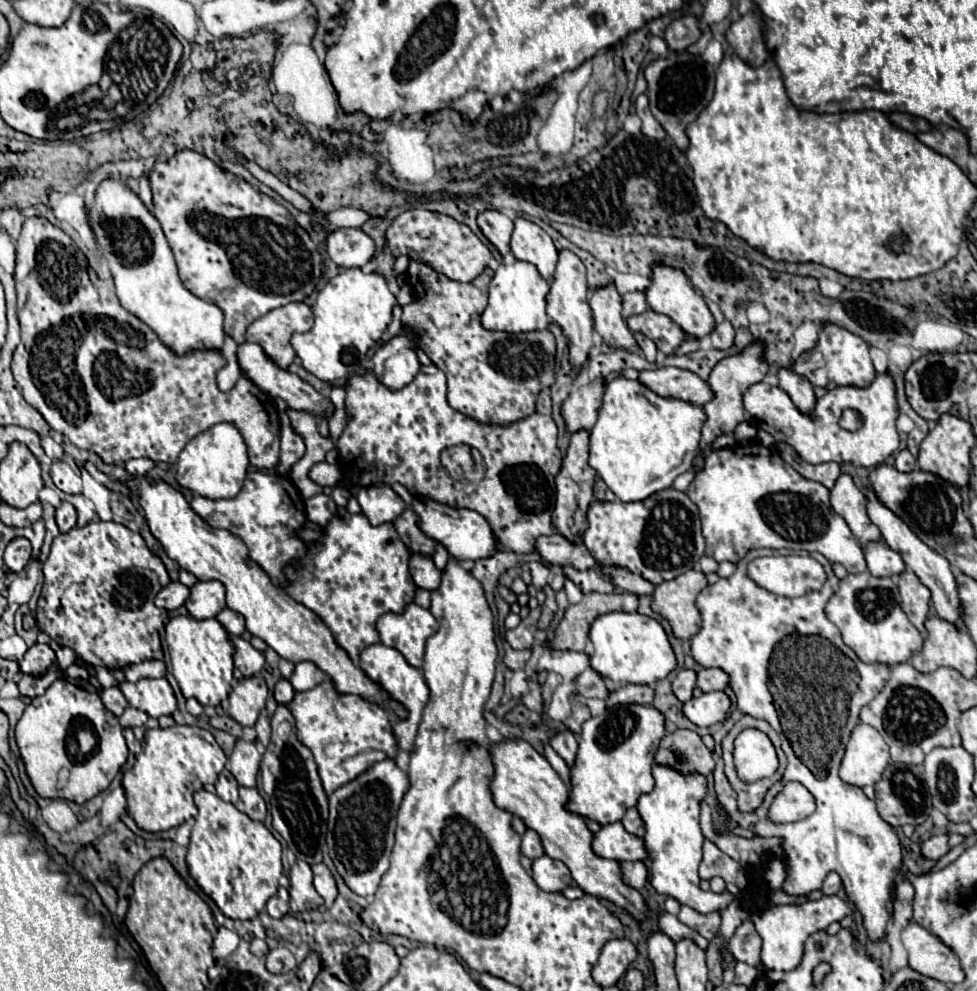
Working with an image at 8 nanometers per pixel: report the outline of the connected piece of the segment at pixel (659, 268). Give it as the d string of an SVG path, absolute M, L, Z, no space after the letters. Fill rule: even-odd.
M653 262L651 264L651 284L649 288L645 290L645 296L647 296L647 304L655 310L655 312L661 312L661 314L667 314L673 322L677 322L691 338L703 338L707 336L713 326L715 326L715 320L713 320L713 314L709 312L703 296L699 296L695 292L695 288L691 286L689 278L685 276L683 270L679 268L673 268L673 266L667 266L663 262Z

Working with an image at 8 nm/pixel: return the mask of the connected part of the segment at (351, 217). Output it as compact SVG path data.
M345 206L345 208L339 208L339 210L331 212L331 214L327 214L329 224L333 224L333 226L345 226L345 228L347 228L347 226L359 228L359 226L363 226L369 218L371 218L371 216L369 216L365 210L353 208L353 206Z

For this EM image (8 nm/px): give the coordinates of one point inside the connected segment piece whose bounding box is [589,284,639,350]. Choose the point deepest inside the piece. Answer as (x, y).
(605, 302)

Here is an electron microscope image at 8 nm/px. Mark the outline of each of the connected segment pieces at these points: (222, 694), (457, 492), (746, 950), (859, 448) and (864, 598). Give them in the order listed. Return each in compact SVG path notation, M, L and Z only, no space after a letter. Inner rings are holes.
M173 616L165 626L173 676L185 698L197 698L203 706L219 706L231 692L233 646L227 630L215 620L195 620L193 616Z
M421 366L419 374L401 390L391 390L385 384L377 380L371 368L367 368L365 374L353 374L343 384L345 388L345 412L347 412L347 426L343 428L343 434L333 440L331 436L321 436L317 430L317 418L311 416L305 410L291 410L287 408L287 416L291 418L291 424L297 434L303 436L307 452L305 456L291 468L291 480L301 490L303 498L311 498L319 494L319 486L315 486L309 480L309 470L313 464L323 462L327 450L337 450L341 458L343 478L349 480L355 486L373 486L373 484L401 484L407 488L409 494L425 496L429 500L435 500L439 504L447 504L453 508L469 508L479 514L483 514L497 540L501 542L501 550L513 550L517 554L529 554L535 550L535 540L539 536L549 536L555 532L551 514L555 508L555 474L561 466L561 452L557 448L557 426L551 416L551 398L549 392L543 390L537 398L537 410L535 414L517 420L509 426L501 424L483 424L477 422L465 414L459 414L457 410L451 410L447 406L447 384L445 374L435 366ZM457 444L467 444L471 448L477 448L483 454L485 462L485 476L479 482L457 482L447 476L447 472L441 466L439 454L441 450Z
M745 920L729 940L729 950L735 960L751 964L759 974L763 974L763 966L759 960L761 954L761 936L757 934L751 920Z
M889 372L877 374L875 380L865 388L837 386L829 390L823 398L817 400L813 416L801 414L781 388L769 386L767 382L753 384L745 392L743 400L745 410L759 428L769 432L775 438L775 442L791 444L797 450L797 454L809 464L851 462L855 466L877 466L899 448L899 434L895 428L899 410L895 398L895 382ZM845 408L853 408L859 412L861 426L855 432L843 430L839 426L839 416Z
M869 572L847 574L839 580L839 590L829 598L825 614L841 630L843 642L869 664L883 662L893 666L899 662L909 662L911 654L923 644L923 636L901 608L899 590L891 578L875 578Z

